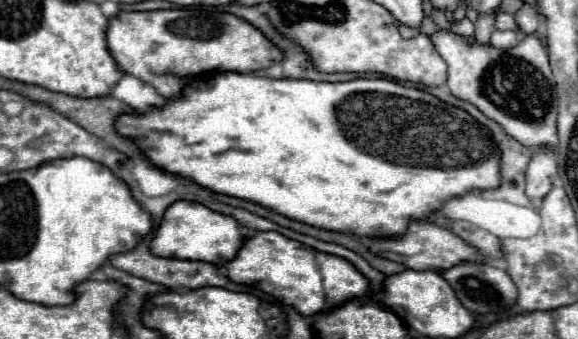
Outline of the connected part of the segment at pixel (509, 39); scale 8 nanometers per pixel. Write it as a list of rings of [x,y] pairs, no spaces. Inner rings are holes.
[[[496,30],[492,34],[490,42],[498,48],[512,48],[520,42],[520,38],[522,38],[522,34],[518,30]]]

